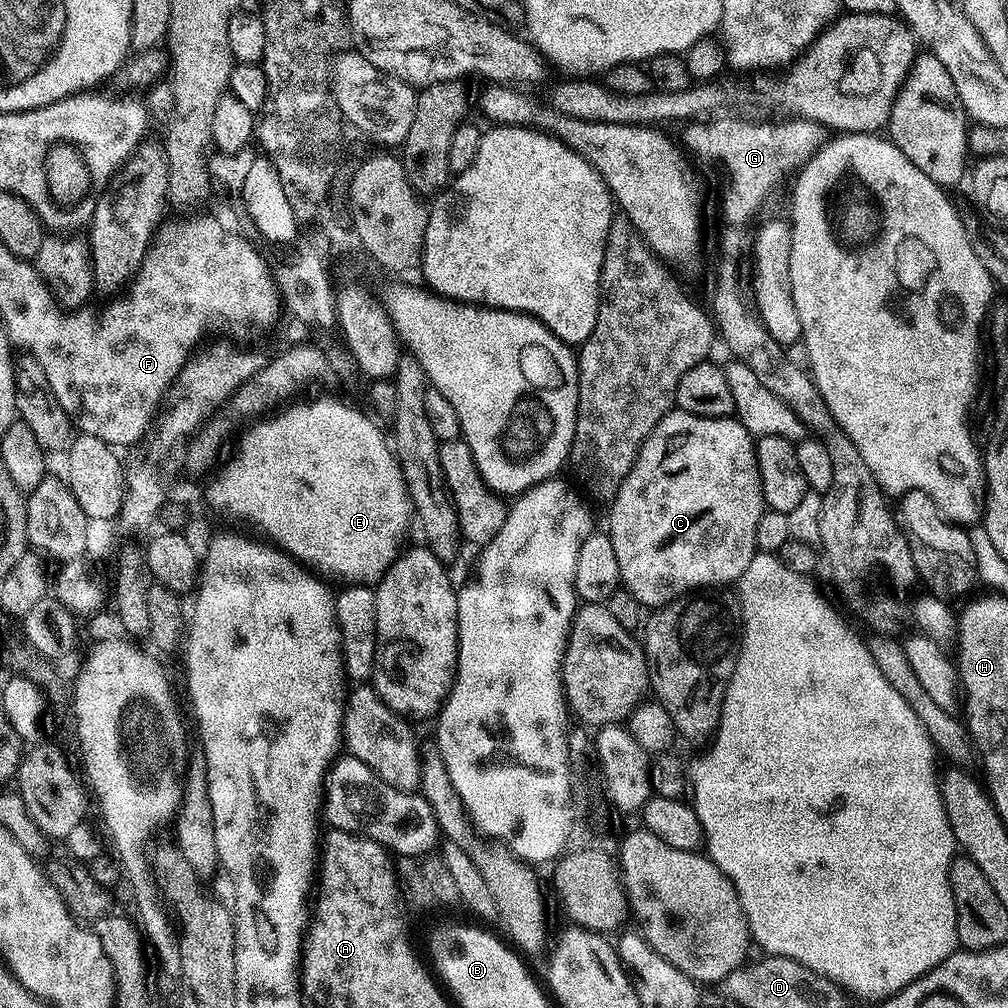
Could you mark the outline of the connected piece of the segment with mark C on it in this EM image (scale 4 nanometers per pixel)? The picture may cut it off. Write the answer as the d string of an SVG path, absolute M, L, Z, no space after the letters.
M673 410L667 412L654 426L654 430L646 438L640 448L638 458L630 470L630 474L622 482L618 494L610 501L612 513L608 516L606 531L610 542L614 542L614 554L618 557L620 583L638 598L640 603L655 610L662 604L669 604L679 596L691 594L697 590L711 590L721 586L732 586L740 579L740 575L750 566L750 558L758 551L754 530L758 530L758 518L765 511L764 495L760 492L760 471L756 465L756 445L752 433L735 418L702 418L698 414Z

